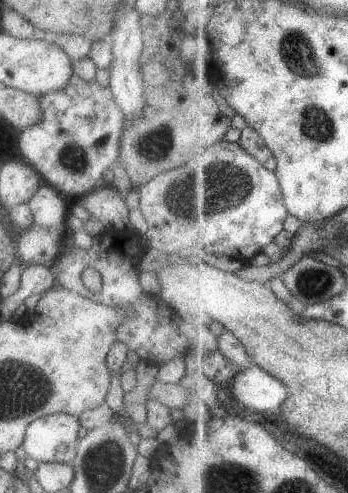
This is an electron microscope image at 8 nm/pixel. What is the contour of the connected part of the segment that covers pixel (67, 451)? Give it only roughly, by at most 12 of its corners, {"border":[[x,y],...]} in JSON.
{"border":[[53,413],[25,427],[37,463],[76,457],[78,417]]}

